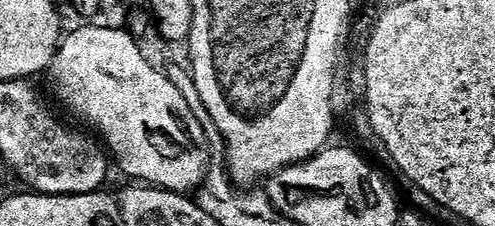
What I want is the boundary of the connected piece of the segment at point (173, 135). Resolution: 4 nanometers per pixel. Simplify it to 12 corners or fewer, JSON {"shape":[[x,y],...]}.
{"shape":[[118,28],[48,69],[131,181],[193,193],[210,165],[169,75]]}

